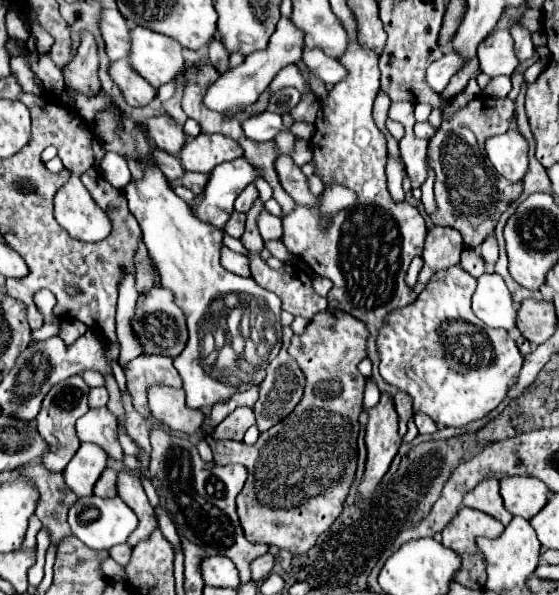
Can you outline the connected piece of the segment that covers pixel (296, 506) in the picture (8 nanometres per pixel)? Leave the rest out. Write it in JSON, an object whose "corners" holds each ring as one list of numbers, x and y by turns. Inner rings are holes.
{"corners":[[332,308,318,312,306,326,306,332,292,336,292,344,288,348,290,356,296,358,306,376,306,390,298,406,274,428,260,434,254,446,232,440,212,446,214,464,242,464,248,470,248,480,236,498,236,506,244,534,250,542,278,546,280,550,288,550,296,556,306,554,314,546,316,538,326,532,340,516,344,498,348,496,356,472,356,438,360,428,358,416,362,412,362,394,366,386,366,378,358,372,356,366,368,356,366,340,368,328,364,322,348,316,348,312]]}

